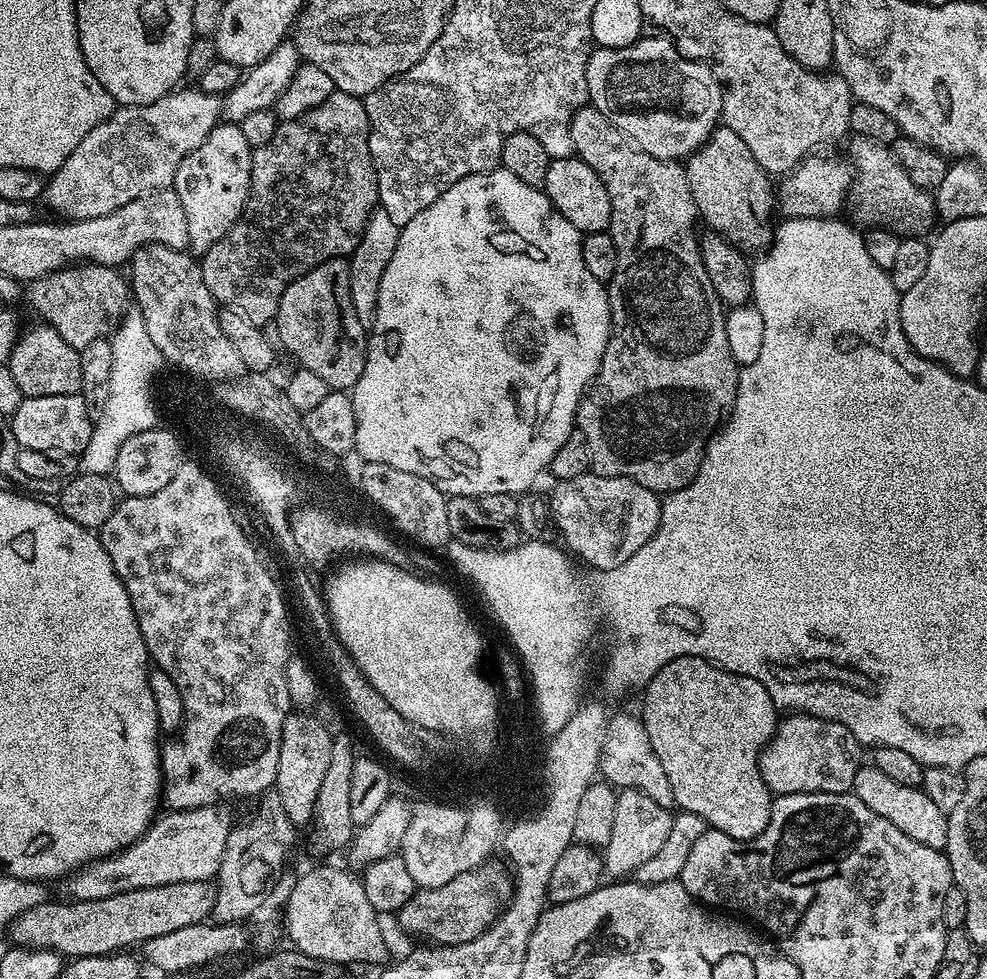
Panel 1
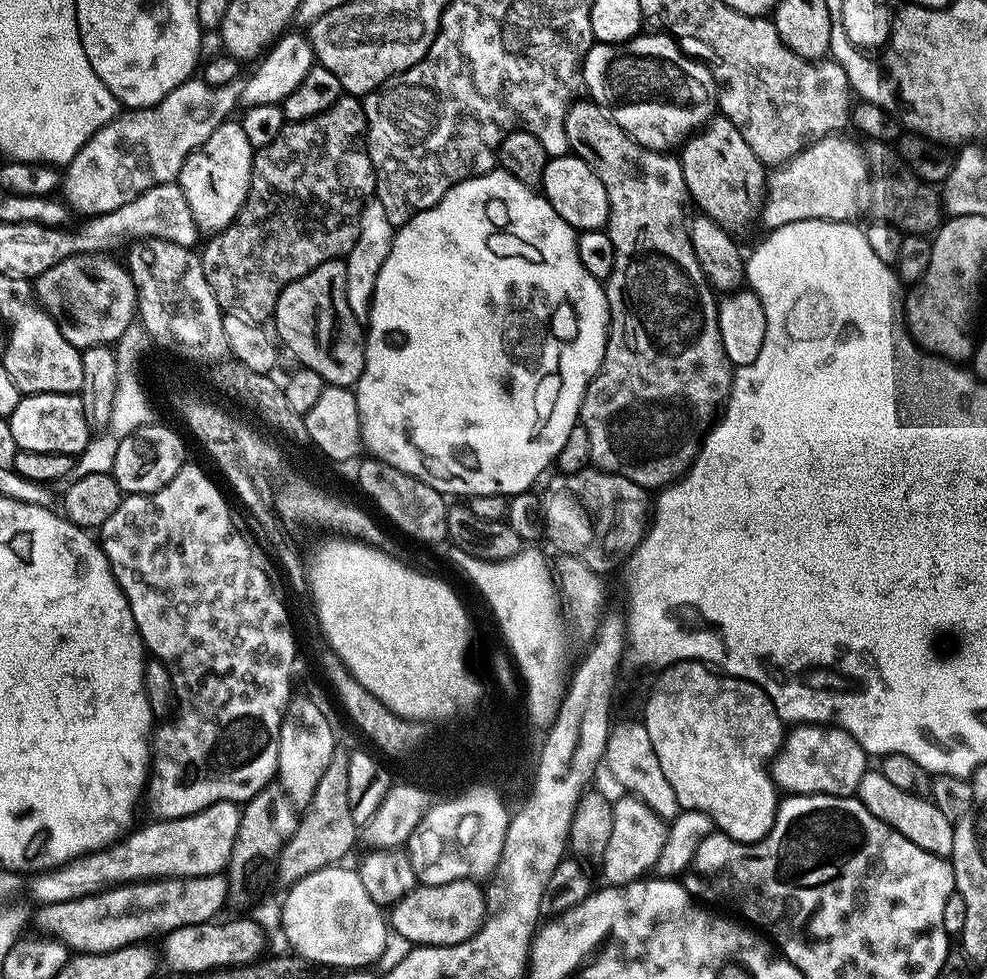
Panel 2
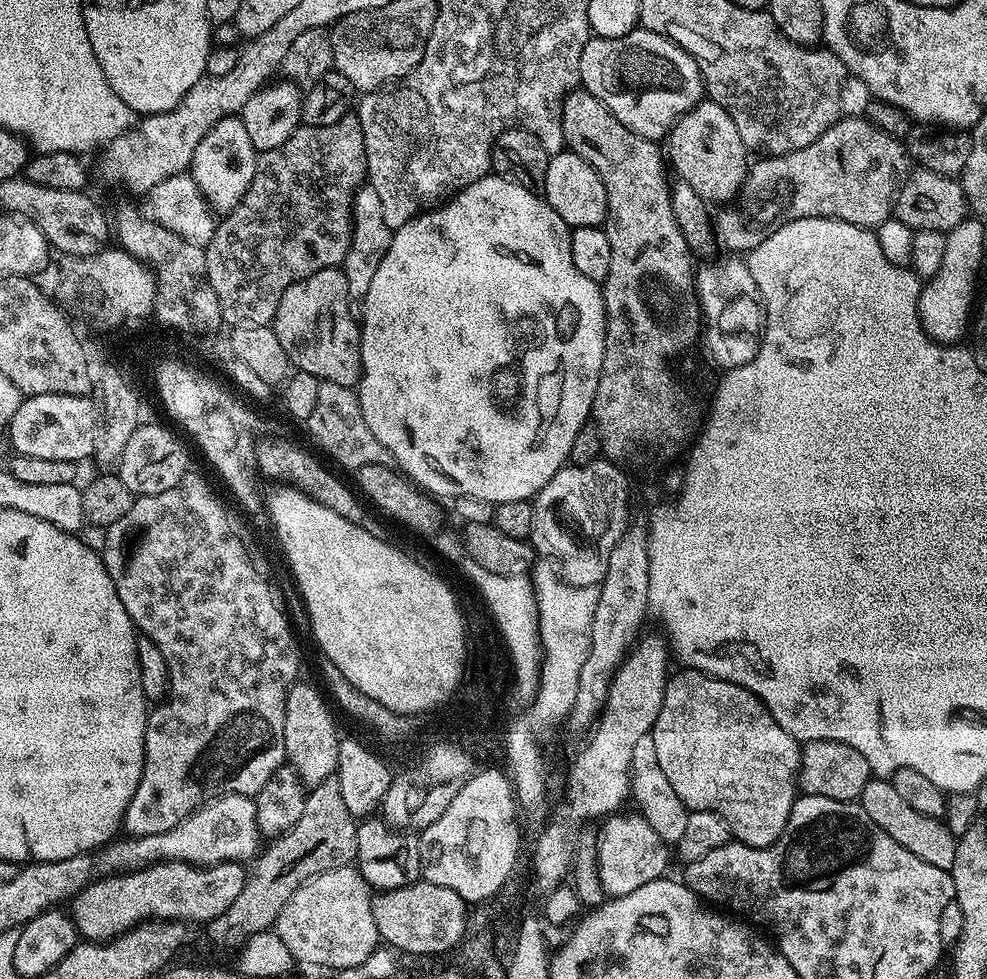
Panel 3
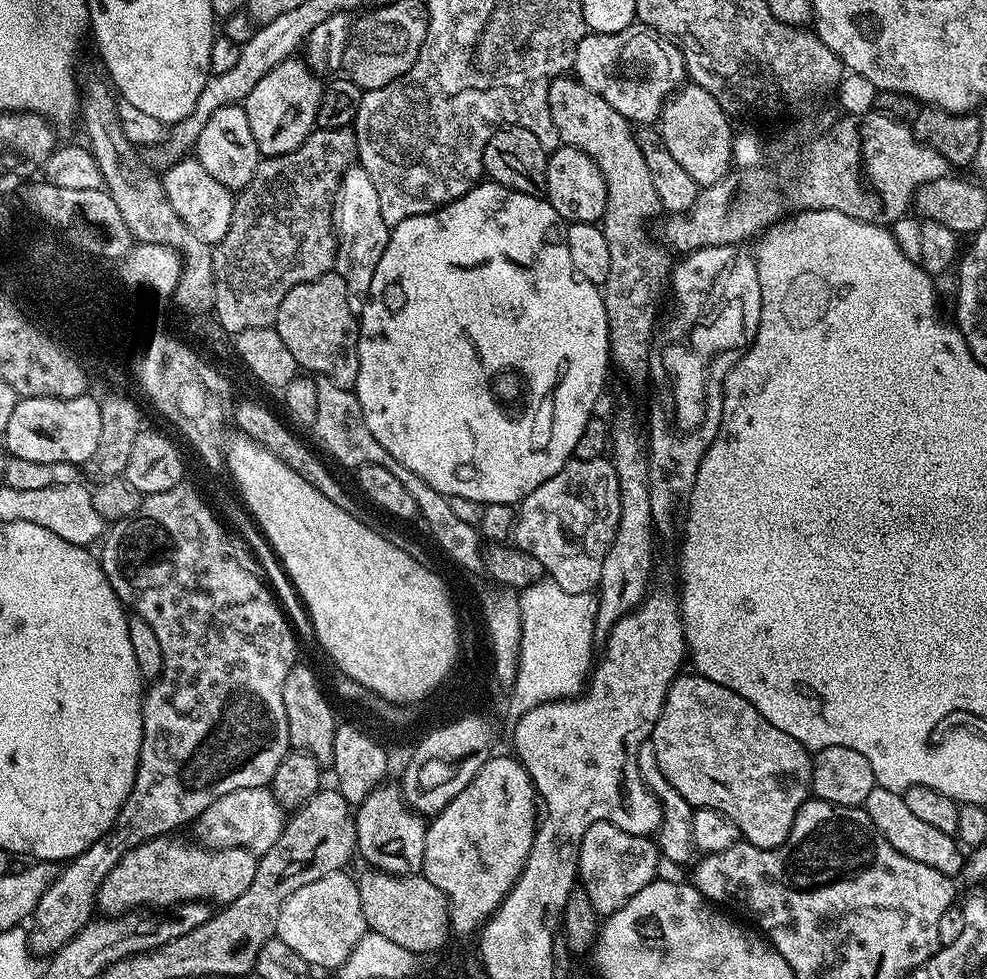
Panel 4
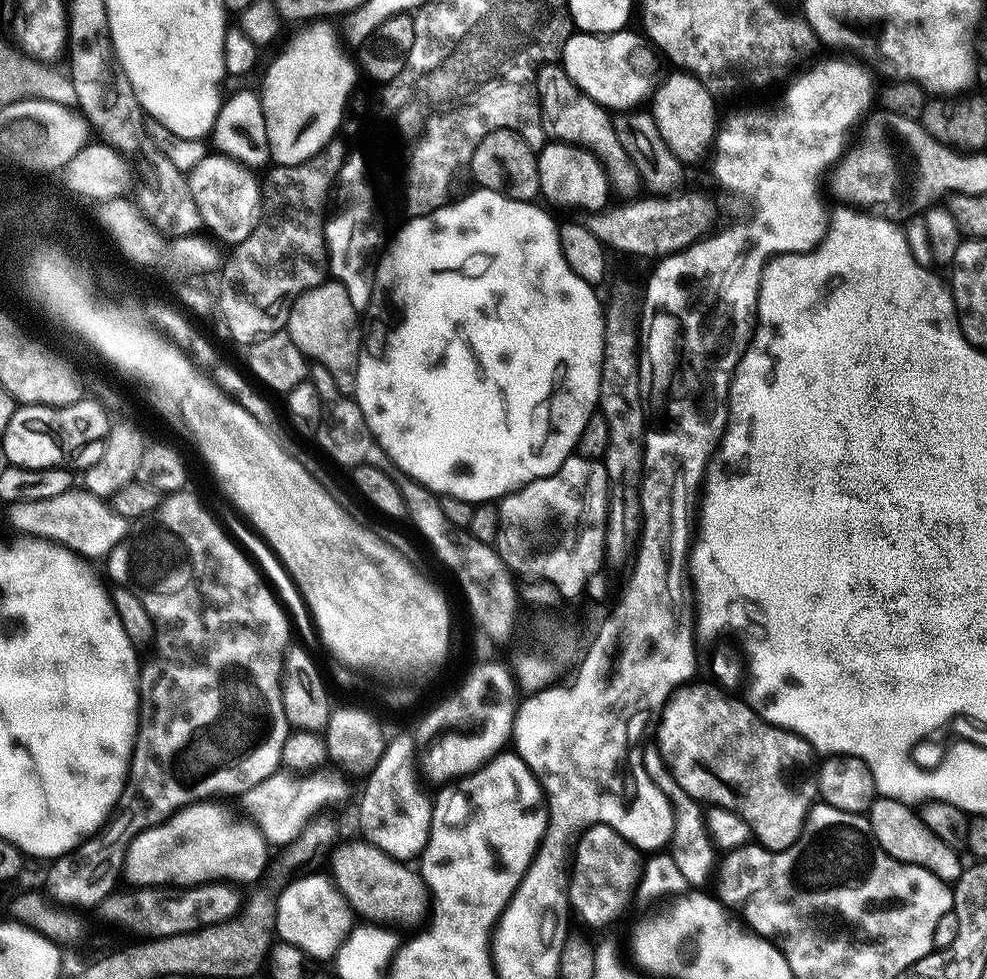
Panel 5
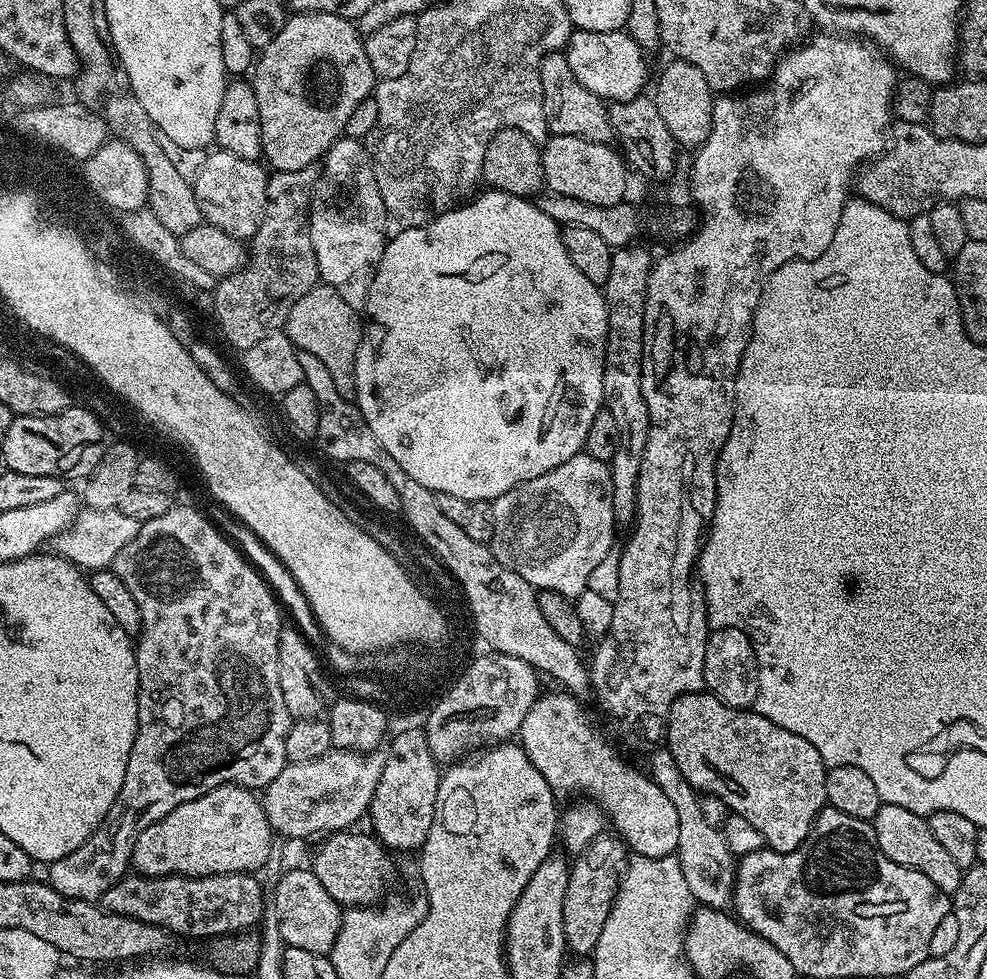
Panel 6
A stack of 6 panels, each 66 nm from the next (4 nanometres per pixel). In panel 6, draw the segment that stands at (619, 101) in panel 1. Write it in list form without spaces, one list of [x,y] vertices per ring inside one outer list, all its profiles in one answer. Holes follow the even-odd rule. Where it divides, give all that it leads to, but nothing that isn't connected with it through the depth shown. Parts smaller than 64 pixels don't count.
[[[573,31],[566,45],[566,55],[574,78],[605,102],[632,100],[645,91],[644,83],[648,80],[648,64],[644,61],[646,52],[627,31]]]

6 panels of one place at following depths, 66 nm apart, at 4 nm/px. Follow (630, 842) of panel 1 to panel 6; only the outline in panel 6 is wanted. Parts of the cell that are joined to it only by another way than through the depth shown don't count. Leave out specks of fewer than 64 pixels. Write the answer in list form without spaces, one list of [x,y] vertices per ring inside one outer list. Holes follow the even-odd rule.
[[[601,834],[585,846],[583,852],[571,861],[568,889],[564,895],[564,943],[569,953],[584,958],[595,953],[602,926],[612,913],[616,894],[626,864],[626,844],[615,835]]]

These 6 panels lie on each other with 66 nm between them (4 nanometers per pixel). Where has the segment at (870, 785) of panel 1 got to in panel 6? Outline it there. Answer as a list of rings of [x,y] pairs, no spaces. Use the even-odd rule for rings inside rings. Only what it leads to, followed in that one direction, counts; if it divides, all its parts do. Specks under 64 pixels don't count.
[[[881,803],[878,814],[870,823],[876,832],[876,841],[882,854],[886,854],[890,862],[898,862],[898,866],[926,874],[926,878],[930,878],[930,882],[934,882],[941,893],[955,894],[960,885],[962,869],[956,865],[954,858],[950,858],[950,853],[940,845],[938,838],[934,838],[925,817],[906,810],[906,806]]]

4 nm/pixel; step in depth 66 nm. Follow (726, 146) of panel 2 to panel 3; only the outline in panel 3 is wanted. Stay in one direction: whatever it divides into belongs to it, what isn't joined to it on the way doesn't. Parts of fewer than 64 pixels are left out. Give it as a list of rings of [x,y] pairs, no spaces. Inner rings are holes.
[[[705,98],[678,117],[676,125],[668,131],[667,144],[666,160],[671,171],[676,171],[675,175],[685,180],[694,194],[712,206],[724,206],[739,197],[740,187],[748,177],[750,152],[744,147],[738,126],[734,126],[734,118],[730,118],[718,102]]]

